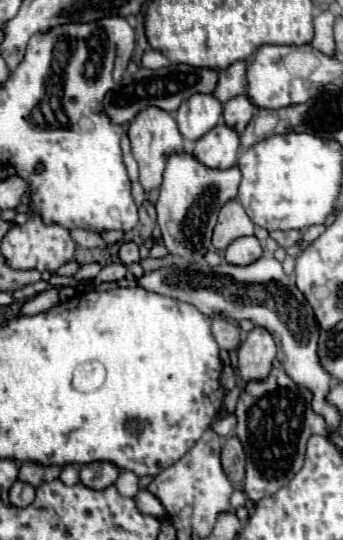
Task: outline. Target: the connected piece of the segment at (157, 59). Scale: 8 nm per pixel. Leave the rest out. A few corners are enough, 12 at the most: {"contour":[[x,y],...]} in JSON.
{"contour":[[146,50],[144,68],[164,68],[170,64],[162,52]]}

